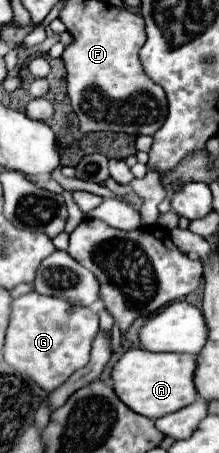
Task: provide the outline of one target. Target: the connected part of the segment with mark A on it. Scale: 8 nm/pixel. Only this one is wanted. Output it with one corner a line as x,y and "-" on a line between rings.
131,348
115,364
111,380
113,380
113,388
117,396
129,408
133,408
133,412
149,416
149,418
161,418
165,414
177,412
193,404
199,398
195,384
193,384
195,368
197,368
195,354
149,352
143,348

